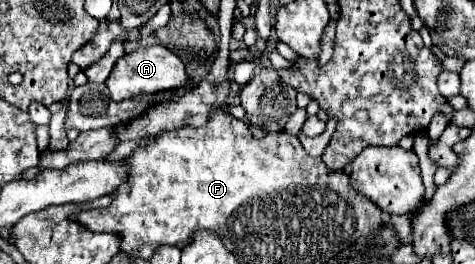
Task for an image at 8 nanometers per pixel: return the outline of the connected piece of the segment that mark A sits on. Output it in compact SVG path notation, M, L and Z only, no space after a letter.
M150 44L150 46L142 46L142 48L128 52L114 64L112 74L106 80L110 98L116 102L134 98L134 96L142 96L142 94L154 94L158 90L184 88L186 84L188 84L188 74L186 74L184 62L174 52L164 48L162 44Z

